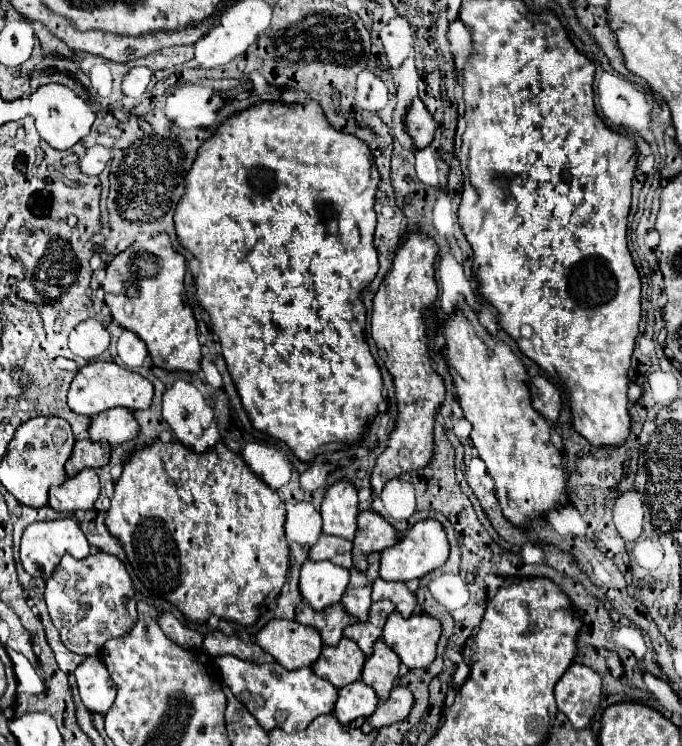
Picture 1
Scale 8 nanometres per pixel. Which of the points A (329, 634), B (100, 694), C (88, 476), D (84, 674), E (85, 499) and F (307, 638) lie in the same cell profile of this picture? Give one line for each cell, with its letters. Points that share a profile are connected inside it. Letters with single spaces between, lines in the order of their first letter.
A
B D
C E
F

